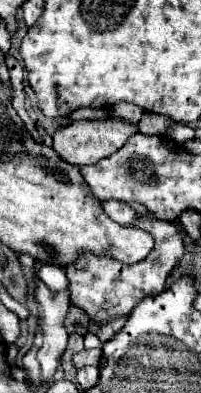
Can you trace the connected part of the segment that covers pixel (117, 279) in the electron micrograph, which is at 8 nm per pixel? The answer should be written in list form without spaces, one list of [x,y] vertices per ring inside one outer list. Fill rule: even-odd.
[[[137,216],[131,224],[133,228],[141,228],[153,234],[155,246],[151,254],[133,266],[127,264],[115,264],[113,258],[95,258],[93,252],[83,250],[75,262],[65,266],[65,274],[69,278],[69,290],[71,290],[71,304],[81,308],[89,316],[89,324],[105,326],[121,316],[129,316],[133,306],[137,306],[143,296],[161,294],[165,290],[165,280],[173,266],[181,262],[185,254],[183,240],[171,222],[157,222],[147,216]]]

